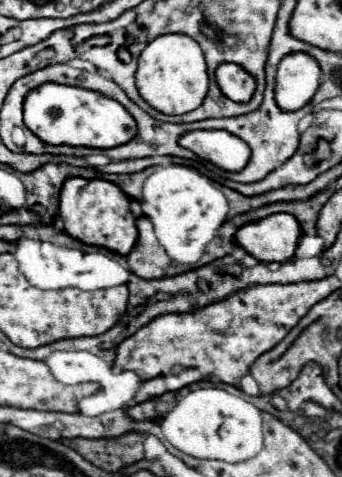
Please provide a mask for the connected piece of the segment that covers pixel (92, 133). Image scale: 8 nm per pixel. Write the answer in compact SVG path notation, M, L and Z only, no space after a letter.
M44 83L28 93L24 101L24 125L48 145L108 149L128 143L136 135L136 121L114 99L82 87Z

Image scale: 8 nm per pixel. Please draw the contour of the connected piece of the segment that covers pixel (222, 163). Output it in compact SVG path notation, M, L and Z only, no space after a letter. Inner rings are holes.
M190 131L180 137L180 145L226 171L242 171L250 159L248 145L228 131Z

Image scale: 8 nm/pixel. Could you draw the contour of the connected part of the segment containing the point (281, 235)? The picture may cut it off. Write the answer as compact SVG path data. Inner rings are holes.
M274 213L238 229L236 243L262 263L284 263L294 257L300 237L302 229L294 215Z

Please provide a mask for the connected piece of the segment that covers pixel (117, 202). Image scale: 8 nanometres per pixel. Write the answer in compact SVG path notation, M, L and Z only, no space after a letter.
M82 177L66 179L60 193L60 219L64 223L64 231L86 245L104 247L118 255L128 255L136 245L138 231L136 219L130 213L130 199L116 183Z

